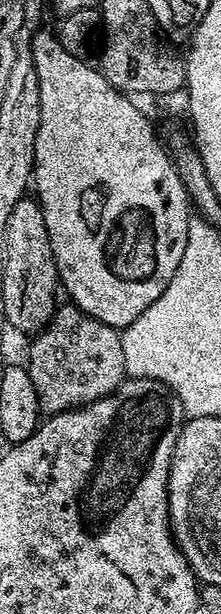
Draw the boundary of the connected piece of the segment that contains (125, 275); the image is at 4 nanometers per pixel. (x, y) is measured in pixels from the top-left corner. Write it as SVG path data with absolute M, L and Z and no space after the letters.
M47 29L36 32L32 39L32 52L34 53L34 67L38 69L38 93L40 94L40 108L42 117L38 125L38 141L34 145L34 195L42 209L42 217L46 217L46 233L50 233L50 249L54 253L56 262L56 274L61 288L68 290L71 302L78 309L85 311L90 317L102 321L106 325L123 329L128 327L135 319L142 317L158 297L170 285L174 273L178 273L178 265L182 261L182 253L186 253L186 233L190 218L190 200L186 189L182 185L179 173L176 172L176 164L169 148L160 144L152 123L131 103L123 91L116 90L104 75L103 71L89 64L83 59L74 57L74 53L66 53L62 49L59 38L52 35Z

